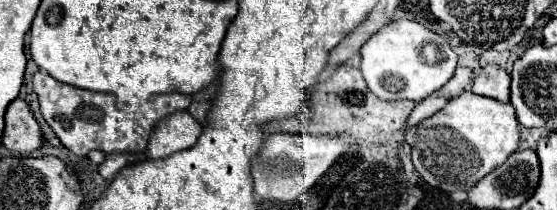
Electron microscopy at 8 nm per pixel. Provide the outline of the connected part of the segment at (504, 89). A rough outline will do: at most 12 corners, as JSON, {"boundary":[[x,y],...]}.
{"boundary":[[485,65],[473,93],[509,101],[511,77],[499,65]]}

